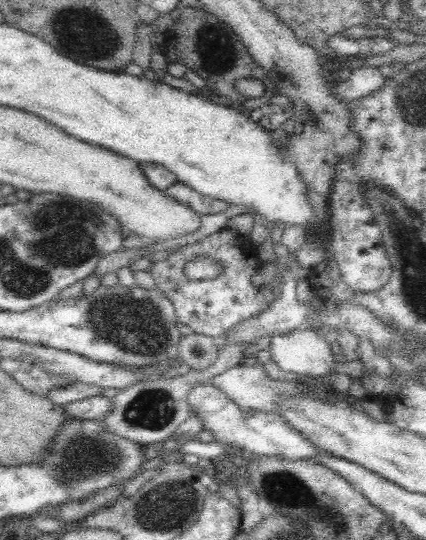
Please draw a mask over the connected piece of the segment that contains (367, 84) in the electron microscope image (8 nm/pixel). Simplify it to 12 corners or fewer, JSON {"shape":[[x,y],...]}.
{"shape":[[353,68],[332,91],[341,101],[375,93],[385,78],[379,68]]}

